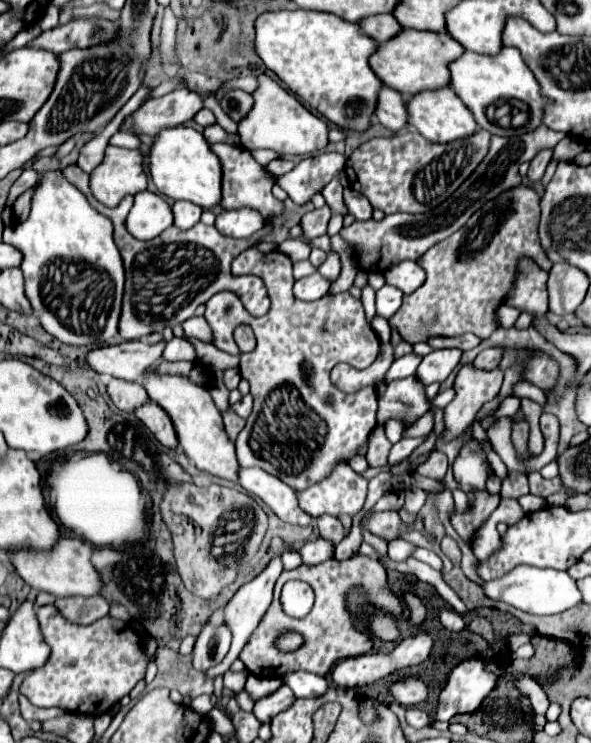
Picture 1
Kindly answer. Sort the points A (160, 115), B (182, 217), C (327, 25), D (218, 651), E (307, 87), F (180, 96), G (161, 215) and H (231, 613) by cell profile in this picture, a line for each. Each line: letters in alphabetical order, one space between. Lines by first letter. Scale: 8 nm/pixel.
A F
B
C E
D
G
H

